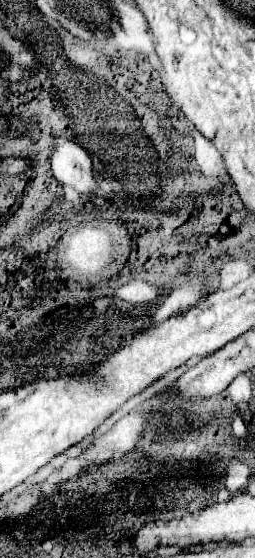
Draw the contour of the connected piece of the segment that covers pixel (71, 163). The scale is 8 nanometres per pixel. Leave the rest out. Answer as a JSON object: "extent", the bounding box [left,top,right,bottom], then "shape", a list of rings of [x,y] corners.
{"extent":[52,138,96,194],"shape":[[[60,138],[56,142],[52,152],[52,170],[58,182],[80,194],[90,194],[96,190],[90,156],[70,140]]]}

